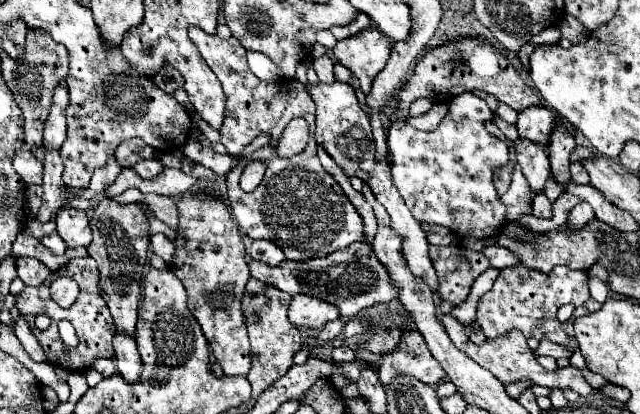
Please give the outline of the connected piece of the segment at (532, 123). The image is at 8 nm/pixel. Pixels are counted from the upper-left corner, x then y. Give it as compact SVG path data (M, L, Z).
M543 105L529 107L529 109L521 111L519 119L515 123L519 137L525 137L525 139L539 143L539 145L547 145L551 131L559 125L563 125L567 131L571 131L573 137L577 135L577 131L571 127L571 123L565 123L565 119L561 119L555 111L549 111Z

